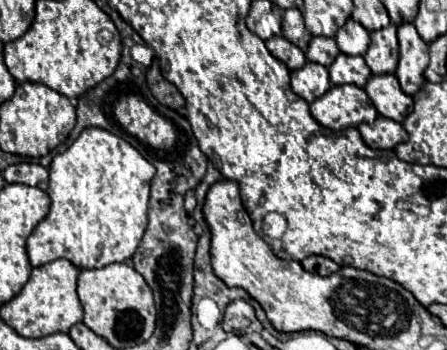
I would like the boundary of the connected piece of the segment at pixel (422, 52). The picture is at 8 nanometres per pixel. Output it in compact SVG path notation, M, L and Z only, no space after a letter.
M412 23L398 25L398 43L400 43L400 61L396 77L404 93L414 95L424 85L424 69L428 65L428 45L418 35Z

